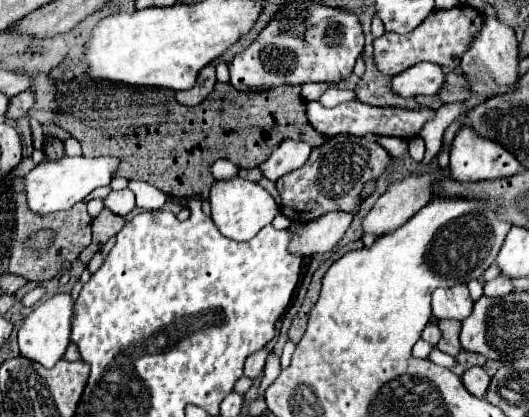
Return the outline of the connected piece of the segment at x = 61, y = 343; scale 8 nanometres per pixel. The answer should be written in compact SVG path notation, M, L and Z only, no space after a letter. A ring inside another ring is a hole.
M54 294L44 304L40 304L32 314L22 320L18 330L20 354L32 362L38 362L46 368L52 368L64 354L70 338L70 320L74 314L74 302L70 294Z

